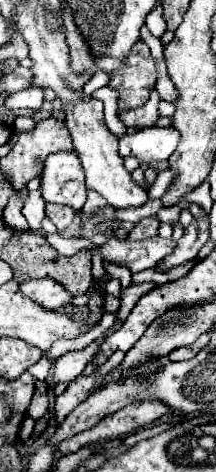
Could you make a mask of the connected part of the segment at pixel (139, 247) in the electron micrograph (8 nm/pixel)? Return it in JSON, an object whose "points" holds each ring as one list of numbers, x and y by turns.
{"points":[[110,237,104,247,98,247,98,251,106,261,114,261,118,265,128,267,132,273,138,273,160,263,166,255,174,251,174,247,176,247,174,239,162,239,162,237,152,237,142,241,130,241,130,239,118,241]]}

